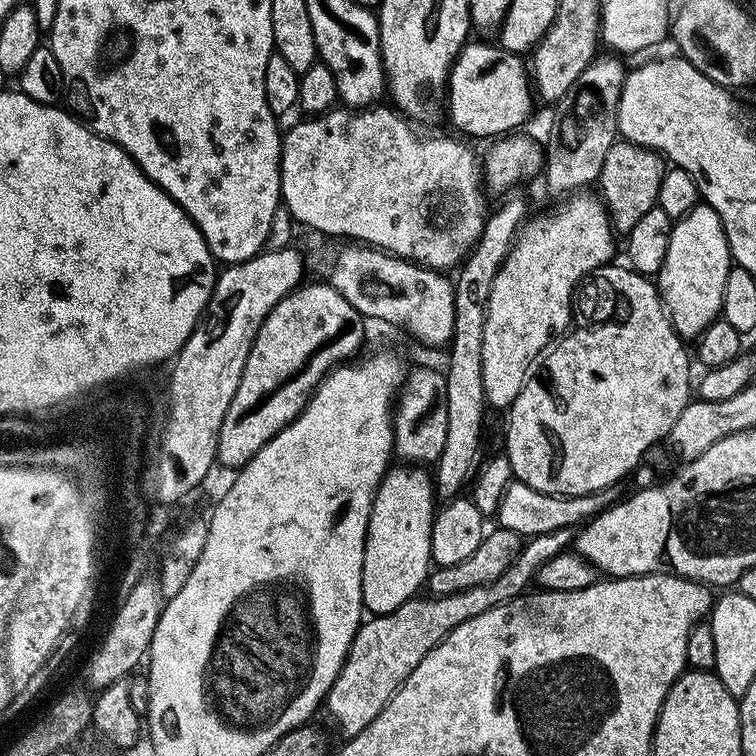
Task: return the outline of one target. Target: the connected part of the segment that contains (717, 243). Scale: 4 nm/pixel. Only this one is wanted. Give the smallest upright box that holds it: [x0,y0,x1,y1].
[654,202,733,341]

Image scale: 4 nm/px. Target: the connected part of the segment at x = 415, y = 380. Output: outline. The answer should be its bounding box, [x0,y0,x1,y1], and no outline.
[392,368,446,466]

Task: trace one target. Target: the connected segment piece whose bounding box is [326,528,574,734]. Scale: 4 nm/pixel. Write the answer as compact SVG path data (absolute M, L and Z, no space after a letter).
M571 528L533 536L527 541L526 546L521 547L517 556L510 562L510 566L507 566L506 570L503 570L502 574L489 584L474 586L472 589L463 589L456 593L432 594L428 596L429 600L413 598L402 606L398 606L398 610L387 612L384 616L373 615L368 618L372 620L365 619L352 639L352 645L344 660L342 670L338 674L338 678L334 678L334 686L330 686L326 697L326 709L328 708L329 714L332 715L333 722L338 727L345 728L348 734L355 734L363 730L388 705L392 695L406 682L406 678L416 669L418 662L422 662L422 658L426 658L426 654L430 654L430 650L437 648L454 629L462 626L462 622L466 622L470 618L478 618L478 614L486 614L486 610L515 600L517 596L525 595L527 588L524 587L528 582L530 584L533 581L537 569L546 562L550 562L550 558L554 558L559 552L565 551L573 543L573 540L574 532Z

